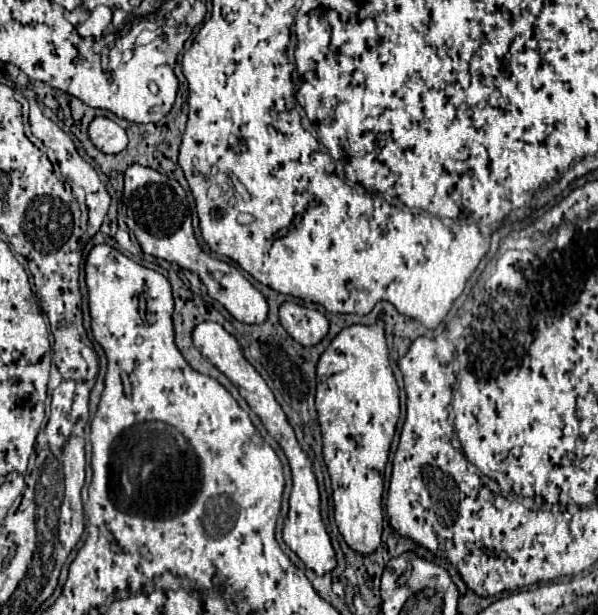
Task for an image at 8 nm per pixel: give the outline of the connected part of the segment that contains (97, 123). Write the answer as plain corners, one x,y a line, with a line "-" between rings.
97,116
89,124
89,138
105,154
117,154
127,146
127,134
125,130
115,124
111,118

